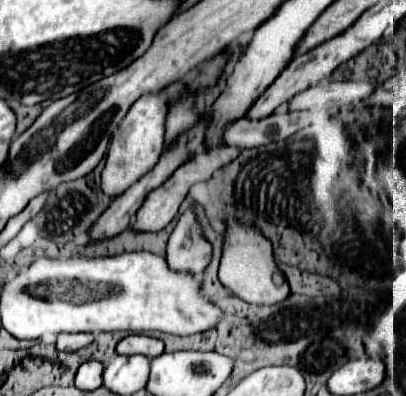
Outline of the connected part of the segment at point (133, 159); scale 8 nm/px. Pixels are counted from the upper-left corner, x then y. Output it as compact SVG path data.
M147 93L137 99L121 121L117 133L113 135L107 161L101 173L101 187L107 195L119 195L127 187L131 187L147 169L155 167L165 143L165 117L167 117L167 101L159 93Z

